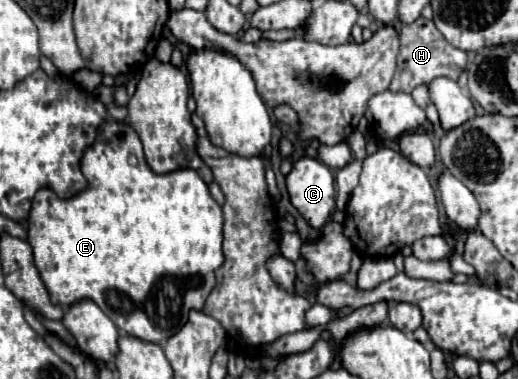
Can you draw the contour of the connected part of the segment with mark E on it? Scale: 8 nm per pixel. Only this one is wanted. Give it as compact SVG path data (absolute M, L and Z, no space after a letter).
M110 119L108 123L104 123L104 127L100 127L100 135L96 137L96 143L92 147L88 147L88 151L84 153L80 167L84 171L84 177L88 179L88 191L82 191L80 195L76 195L72 199L60 199L60 197L56 197L54 191L40 189L32 201L32 211L28 217L28 243L34 249L34 265L40 273L40 279L44 281L50 301L54 305L70 307L82 299L90 299L116 323L118 329L126 331L132 337L138 337L140 341L162 345L162 343L166 343L166 339L176 335L188 323L188 313L192 309L196 309L196 311L204 309L204 303L216 285L214 271L224 263L224 253L222 253L224 213L222 213L222 207L212 199L208 185L202 181L202 177L194 169L178 169L168 175L156 175L144 161L140 137L126 121L118 123L118 121Z

